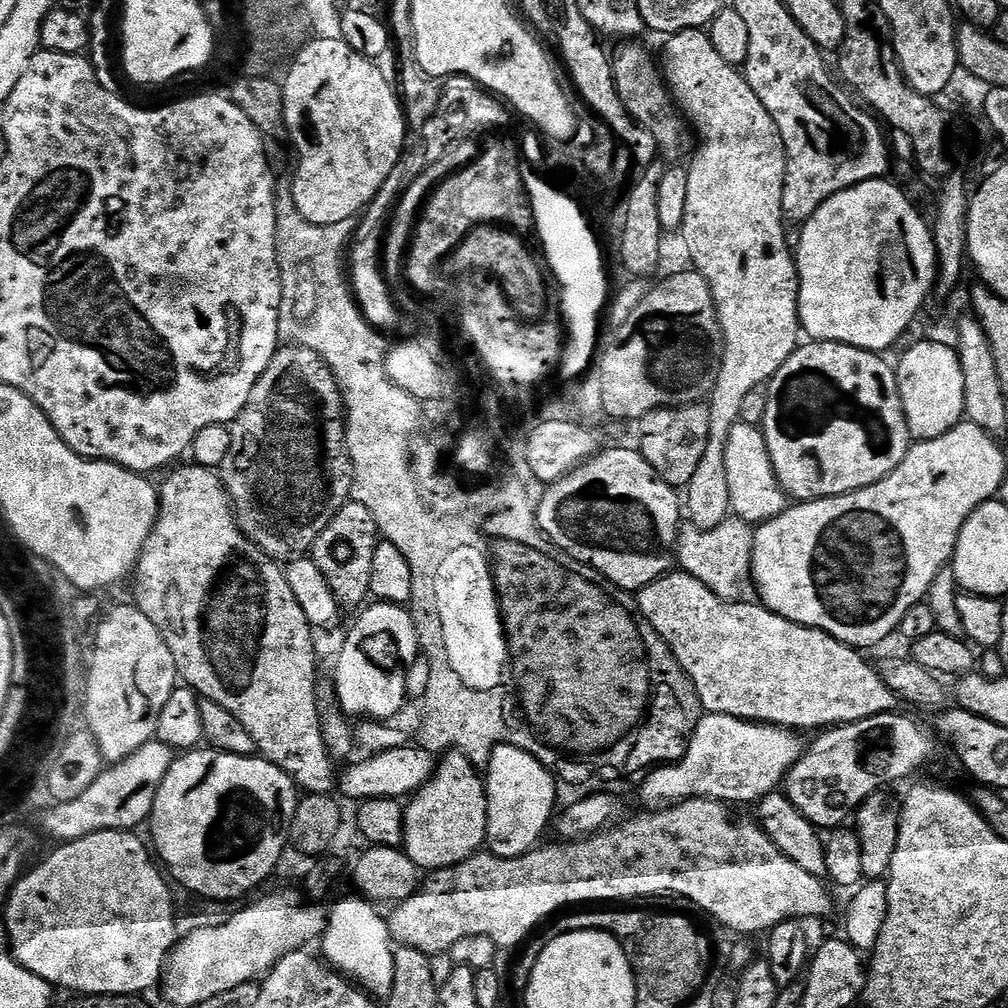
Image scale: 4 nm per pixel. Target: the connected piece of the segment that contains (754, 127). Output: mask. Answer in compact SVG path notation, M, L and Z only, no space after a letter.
M691 28L690 30L673 33L667 37L667 40L668 42L664 48L664 60L662 56L664 83L668 85L672 98L676 101L676 107L690 121L691 127L698 137L698 147L695 149L695 152L697 151L696 157L694 157L694 152L694 155L691 157L691 160L693 159L692 164L689 163L687 165L686 214L684 215L682 235L684 235L684 244L688 247L688 256L692 259L691 267L695 271L700 272L702 278L706 278L706 282L710 286L710 294L714 298L718 322L724 335L724 357L722 358L722 366L718 374L718 382L714 386L711 396L706 401L710 410L710 438L706 442L706 454L702 454L702 462L698 462L698 470L694 470L694 478L690 478L688 487L682 496L682 504L686 509L687 523L693 524L696 528L713 528L721 524L722 521L729 519L732 510L730 506L730 485L726 482L726 438L730 438L730 430L734 430L734 426L740 423L742 401L746 399L746 394L749 390L754 390L754 386L759 384L767 385L774 373L795 354L798 345L801 343L800 276L796 272L796 258L793 249L790 247L790 240L788 244L788 236L784 233L786 217L782 210L782 190L784 189L786 162L788 159L784 153L784 143L774 118L768 113L766 106L762 106L762 102L758 102L758 94L754 94L754 90L750 90L750 86L747 80L744 79L741 69L728 64L718 54L718 50L714 49L714 44L708 36L707 31Z

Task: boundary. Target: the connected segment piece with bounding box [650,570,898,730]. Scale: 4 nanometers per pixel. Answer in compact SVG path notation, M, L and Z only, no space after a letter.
M673 570L668 575L660 577L659 580L655 580L650 585L651 592L652 612L650 611L650 619L654 630L664 639L666 646L674 654L674 658L680 663L682 670L690 678L690 682L696 688L696 693L700 699L700 707L705 713L717 712L718 714L726 714L734 718L742 718L743 720L755 720L757 724L776 724L780 728L791 728L793 730L805 730L804 728L827 730L833 726L853 724L871 716L897 711L898 697L896 693L890 690L890 686L886 686L886 682L882 682L879 671L873 665L871 668L860 657L863 655L857 649L851 648L848 644L838 642L838 638L834 638L822 630L807 628L801 624L790 622L786 618L774 614L759 602L744 604L745 602L733 602L718 598L718 594L714 594L714 590L710 590L710 586L698 582L698 578L694 578L689 572L683 570Z

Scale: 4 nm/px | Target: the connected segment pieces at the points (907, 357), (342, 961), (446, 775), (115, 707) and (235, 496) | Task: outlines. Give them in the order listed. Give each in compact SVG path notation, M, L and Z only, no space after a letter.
M925 342L899 357L894 371L908 431L917 441L933 440L965 419L962 366L955 347Z
M363 898L340 900L327 913L323 959L335 971L355 982L373 998L386 998L394 986L394 941L387 919L376 913L377 905Z
M448 750L433 767L432 777L407 801L402 850L417 868L449 868L469 860L485 847L488 839L488 790L481 773L479 776L476 772L479 771L464 753Z
M135 606L116 608L95 629L96 645L92 648L92 661L86 664L87 680L84 684L85 702L82 707L87 731L98 742L98 750L109 765L125 760L134 750L156 735L156 723L162 714L162 706L166 706L166 698L178 686L178 673L174 654L170 654L170 646L162 638L158 626L146 618Z
M299 346L277 347L274 358L270 366L258 378L254 390L250 390L250 398L246 406L236 419L232 421L230 427L230 451L226 453L226 458L222 458L218 475L224 483L224 488L228 492L228 501L232 504L232 512L236 515L236 526L250 542L254 542L263 550L271 560L277 562L287 562L293 558L300 558L311 549L312 544L326 530L326 526L336 515L338 510L346 504L352 494L352 463L348 457L348 444L344 440L344 426L346 423L346 413L344 411L344 399L340 397L340 388L332 377L332 371L328 369L328 363L323 360L314 349L302 348Z

